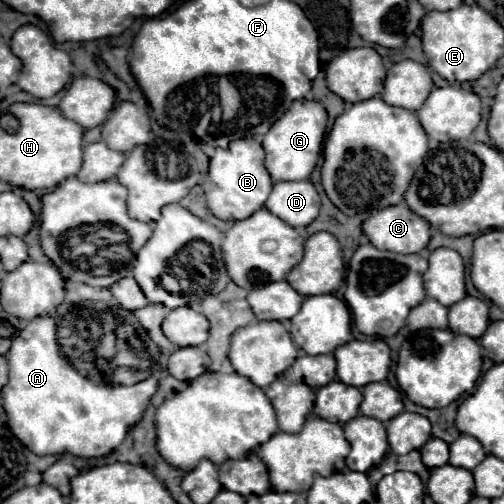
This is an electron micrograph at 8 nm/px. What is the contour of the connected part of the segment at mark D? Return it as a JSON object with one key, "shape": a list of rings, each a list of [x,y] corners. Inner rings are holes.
{"shape":[[[310,180],[276,182],[266,208],[294,228],[308,226],[318,216],[320,196]]]}

